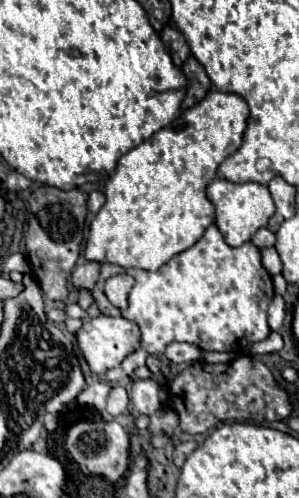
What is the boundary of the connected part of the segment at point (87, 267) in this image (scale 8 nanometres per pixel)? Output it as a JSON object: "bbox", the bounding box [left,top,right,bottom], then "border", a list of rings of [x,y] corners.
{"bbox":[71,262,101,290],"border":[[[81,262],[81,264],[77,264],[71,272],[73,286],[92,290],[97,278],[99,278],[99,270],[101,270],[99,262]]]}

